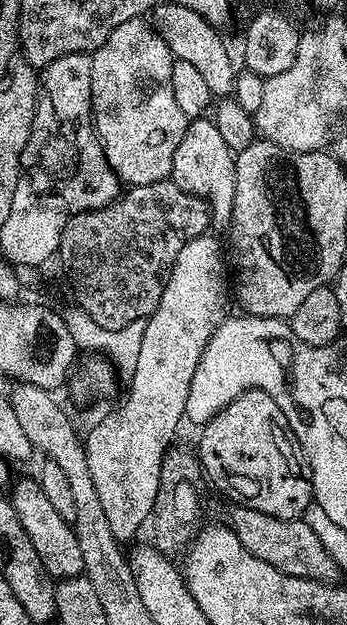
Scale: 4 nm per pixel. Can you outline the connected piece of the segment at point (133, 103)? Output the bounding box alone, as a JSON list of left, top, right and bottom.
[90,18,188,187]

